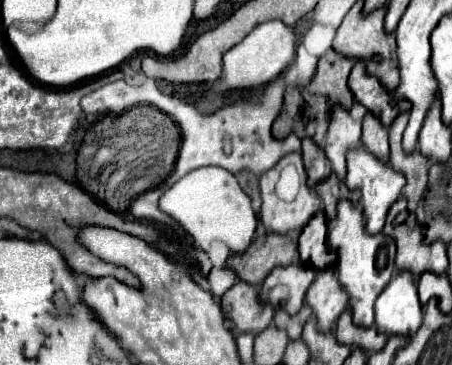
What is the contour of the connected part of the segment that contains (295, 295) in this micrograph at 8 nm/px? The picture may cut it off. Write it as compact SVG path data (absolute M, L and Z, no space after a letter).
M294 263L288 267L276 267L260 289L260 299L264 303L280 305L288 313L296 313L302 303L306 289L316 277L316 269L306 263Z

